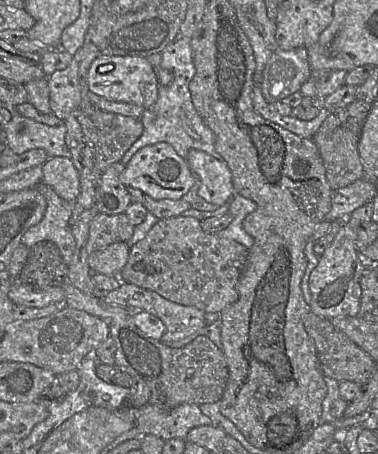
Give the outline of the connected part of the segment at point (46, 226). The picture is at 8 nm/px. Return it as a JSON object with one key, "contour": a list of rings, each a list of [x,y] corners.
{"contour":[[[42,182],[37,183],[35,188],[46,199],[46,211],[43,219],[24,233],[21,243],[30,248],[39,241],[50,240],[57,245],[64,262],[69,265],[75,250],[75,239],[70,227],[74,202],[61,199]]]}

